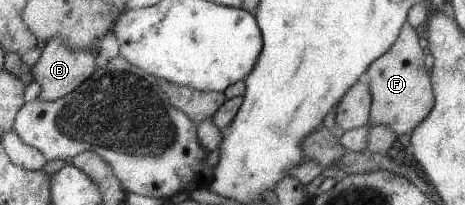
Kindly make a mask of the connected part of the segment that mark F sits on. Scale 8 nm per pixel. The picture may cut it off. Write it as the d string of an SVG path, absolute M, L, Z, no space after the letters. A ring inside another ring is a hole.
M405 21L397 40L367 68L369 77L370 109L368 126L389 125L396 129L397 135L411 132L435 106L429 74L423 66L423 50L417 44L415 27Z

